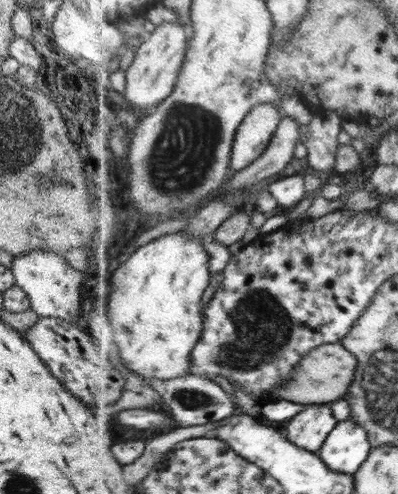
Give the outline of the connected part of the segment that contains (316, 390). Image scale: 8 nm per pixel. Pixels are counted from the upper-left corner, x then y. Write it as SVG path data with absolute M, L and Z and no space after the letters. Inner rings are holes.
M339 343L322 344L320 347L309 351L301 361L300 368L296 370L290 380L278 388L279 399L291 402L310 404L332 404L337 398L343 398L349 392L349 387L356 378L359 359L349 352L348 348Z

